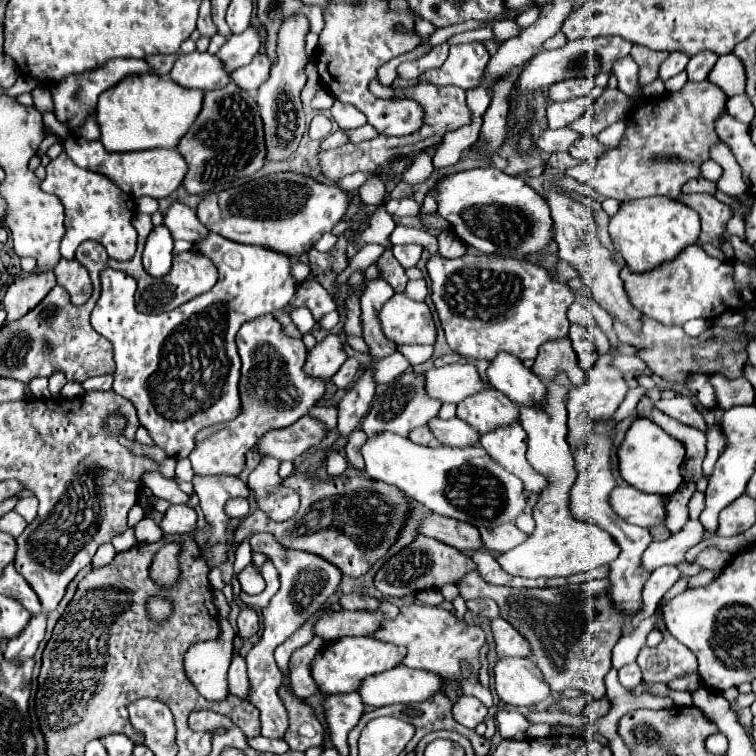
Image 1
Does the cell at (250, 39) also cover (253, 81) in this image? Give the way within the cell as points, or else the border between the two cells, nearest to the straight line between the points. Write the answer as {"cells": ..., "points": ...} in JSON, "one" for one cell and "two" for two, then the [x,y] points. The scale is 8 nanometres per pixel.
{"cells":"two","points":[[231,73],[233,73],[233,70],[249,64],[260,53]]}

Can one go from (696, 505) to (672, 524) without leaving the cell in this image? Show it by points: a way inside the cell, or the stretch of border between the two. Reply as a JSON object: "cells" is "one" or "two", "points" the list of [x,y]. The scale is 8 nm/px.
{"cells":"two","points":[[690,519],[688,504],[692,496],[695,494],[695,492],[698,491]]}

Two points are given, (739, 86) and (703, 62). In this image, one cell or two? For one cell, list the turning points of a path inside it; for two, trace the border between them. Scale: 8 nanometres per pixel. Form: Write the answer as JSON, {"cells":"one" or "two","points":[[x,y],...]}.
{"cells":"two","points":[[708,79],[708,75],[711,73],[711,70],[715,67],[715,64],[719,59],[719,55]]}

